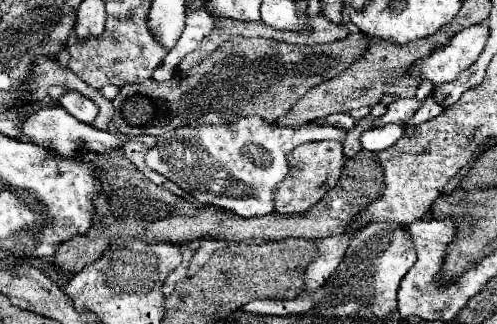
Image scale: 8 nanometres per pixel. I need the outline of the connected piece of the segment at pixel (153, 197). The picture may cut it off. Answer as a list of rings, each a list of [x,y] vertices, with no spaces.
[[[111,149],[105,153],[99,153],[95,157],[97,171],[103,179],[103,191],[101,197],[95,199],[95,217],[93,227],[67,243],[63,243],[57,249],[57,255],[53,257],[53,265],[61,273],[79,273],[85,265],[97,261],[103,251],[111,247],[123,247],[133,237],[141,237],[147,243],[189,243],[193,239],[211,237],[219,241],[251,241],[251,239],[271,239],[281,241],[287,237],[303,237],[303,239],[319,239],[319,237],[331,237],[347,231],[347,225],[351,225],[353,217],[359,209],[363,209],[367,203],[375,201],[383,193],[383,175],[381,167],[375,159],[375,153],[371,151],[359,151],[355,157],[345,159],[343,171],[339,181],[333,189],[325,193],[325,197],[313,205],[305,213],[295,215],[281,215],[281,213],[269,213],[265,217],[239,217],[231,211],[203,205],[197,207],[189,203],[185,197],[179,197],[171,193],[169,189],[151,183],[137,167],[133,167],[121,153],[121,149]]]

